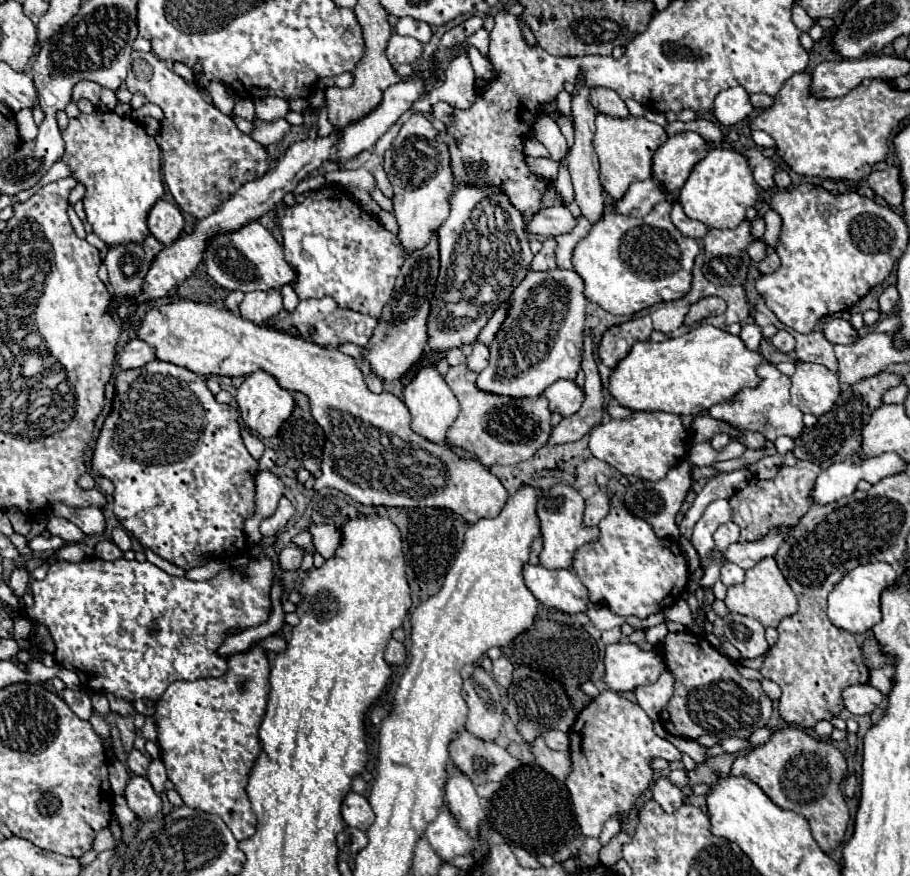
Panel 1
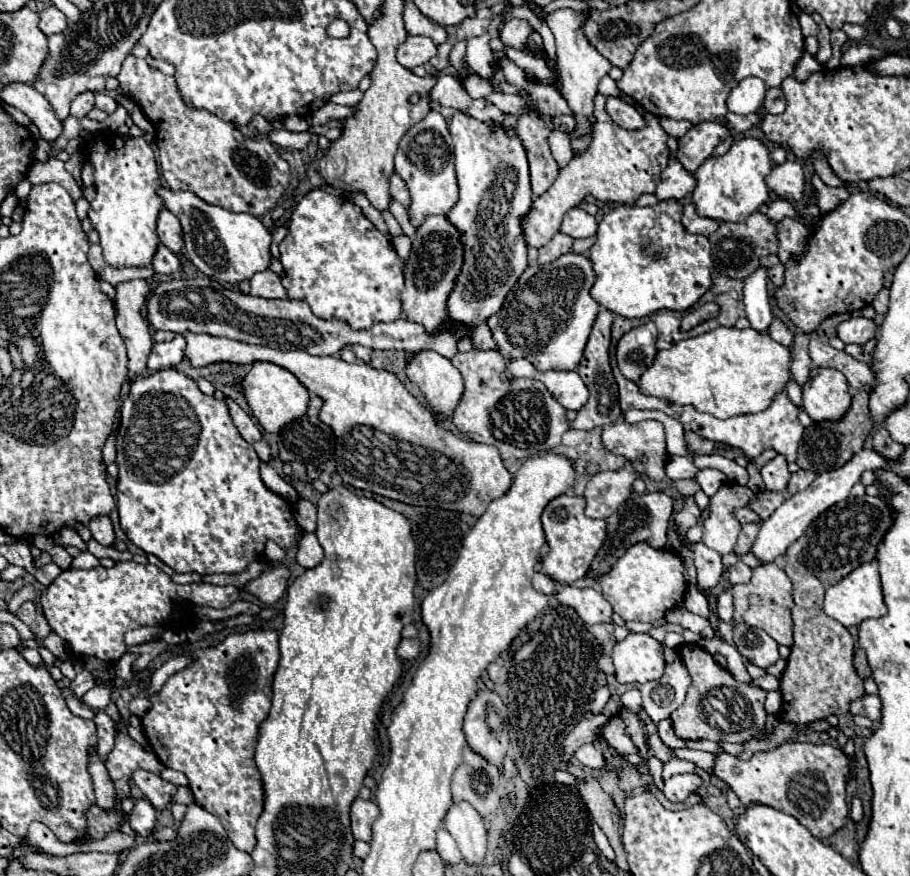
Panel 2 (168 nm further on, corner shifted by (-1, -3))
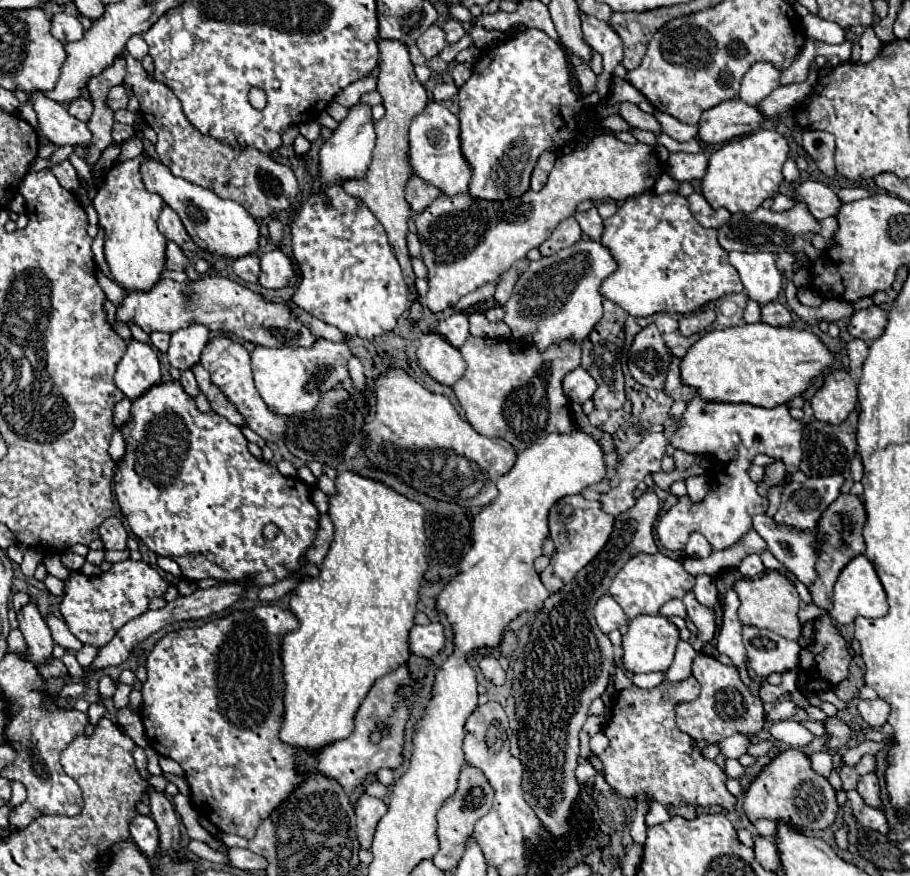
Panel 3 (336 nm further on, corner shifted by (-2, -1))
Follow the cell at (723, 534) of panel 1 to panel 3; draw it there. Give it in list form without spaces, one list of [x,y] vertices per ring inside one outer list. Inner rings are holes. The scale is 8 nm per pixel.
[[[698,396],[692,398],[692,402],[688,404],[688,410],[684,412],[684,418],[680,420],[676,434],[672,436],[672,446],[678,450],[684,450],[688,454],[708,454],[708,456],[716,458],[718,462],[724,462],[728,466],[728,470],[722,470],[724,476],[712,478],[710,492],[706,494],[704,500],[692,502],[690,496],[678,496],[678,502],[658,520],[656,536],[658,536],[660,544],[666,550],[684,550],[692,532],[700,532],[702,536],[706,536],[712,550],[724,550],[724,548],[736,544],[748,530],[752,530],[752,518],[756,514],[764,514],[768,508],[768,500],[756,492],[756,484],[748,476],[752,458],[756,454],[772,454],[770,450],[782,450],[782,458],[790,458],[790,464],[800,466],[800,458],[802,458],[800,442],[802,442],[802,424],[790,416],[786,404],[776,406],[776,408],[762,408],[762,406],[754,406],[754,404],[710,402],[710,400],[702,400]]]

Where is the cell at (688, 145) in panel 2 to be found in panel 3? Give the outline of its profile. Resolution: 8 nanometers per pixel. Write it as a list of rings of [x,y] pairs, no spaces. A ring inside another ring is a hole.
[[[740,98],[720,102],[714,108],[708,108],[700,118],[698,138],[708,144],[722,144],[732,138],[744,136],[760,128],[764,114],[760,108],[746,104]]]

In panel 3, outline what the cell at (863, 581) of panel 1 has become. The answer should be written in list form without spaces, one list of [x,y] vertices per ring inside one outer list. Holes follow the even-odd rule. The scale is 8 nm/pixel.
[[[864,554],[852,558],[840,572],[836,584],[834,584],[834,606],[830,610],[830,616],[838,622],[838,624],[852,624],[858,616],[866,616],[866,618],[878,618],[888,614],[888,602],[886,602],[886,592],[884,586],[880,582],[880,578],[876,576],[874,566],[868,562],[868,558]]]

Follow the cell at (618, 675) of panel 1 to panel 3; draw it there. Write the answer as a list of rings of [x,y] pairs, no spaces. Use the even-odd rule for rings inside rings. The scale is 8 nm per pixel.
[[[640,614],[634,620],[630,620],[628,632],[622,638],[622,648],[624,648],[622,662],[624,662],[624,668],[634,672],[634,674],[668,670],[668,666],[672,664],[678,642],[680,642],[680,630],[666,616],[662,616],[662,614],[656,614],[656,616]]]

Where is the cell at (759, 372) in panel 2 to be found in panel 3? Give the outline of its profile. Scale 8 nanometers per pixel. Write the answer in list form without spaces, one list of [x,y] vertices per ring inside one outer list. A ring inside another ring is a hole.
[[[764,322],[734,326],[726,330],[714,330],[704,334],[682,358],[680,378],[688,386],[696,386],[700,398],[714,402],[748,402],[754,406],[774,408],[788,404],[792,398],[806,392],[806,388],[834,362],[834,352],[812,332],[798,330],[794,326],[770,326]]]

